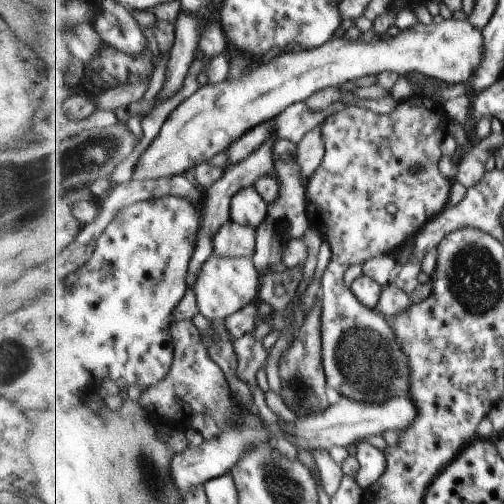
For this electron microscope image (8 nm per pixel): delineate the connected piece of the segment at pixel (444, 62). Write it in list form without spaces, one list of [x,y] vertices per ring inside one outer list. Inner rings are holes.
[[[443,20],[439,24],[421,24],[416,22],[408,29],[393,38],[379,37],[371,42],[333,38],[317,49],[284,52],[268,64],[257,63],[242,76],[228,77],[219,84],[199,87],[189,98],[185,99],[164,122],[159,134],[141,155],[134,168],[132,179],[139,181],[161,179],[184,174],[189,168],[196,168],[202,163],[210,163],[217,154],[227,150],[247,132],[261,124],[273,121],[289,106],[309,101],[317,92],[328,87],[339,87],[341,84],[363,76],[378,75],[381,72],[394,72],[401,77],[411,72],[421,73],[434,82],[445,84],[465,84],[471,80],[481,64],[484,52],[482,31],[475,29],[468,20]]]

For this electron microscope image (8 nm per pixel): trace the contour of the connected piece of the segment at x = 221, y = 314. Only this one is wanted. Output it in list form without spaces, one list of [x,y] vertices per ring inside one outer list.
[[[214,254],[198,270],[198,280],[194,287],[200,314],[213,323],[226,322],[233,314],[245,309],[249,304],[259,302],[262,286],[261,276],[252,258],[220,258]]]

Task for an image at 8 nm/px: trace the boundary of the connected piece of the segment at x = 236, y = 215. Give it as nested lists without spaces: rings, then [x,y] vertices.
[[[255,186],[246,187],[232,199],[230,219],[242,226],[251,226],[256,230],[266,222],[268,206]]]

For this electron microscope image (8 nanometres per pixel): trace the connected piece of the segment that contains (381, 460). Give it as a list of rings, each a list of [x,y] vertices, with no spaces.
[[[369,440],[357,443],[352,451],[360,465],[356,482],[365,490],[385,473],[386,455],[379,448],[370,444]]]

